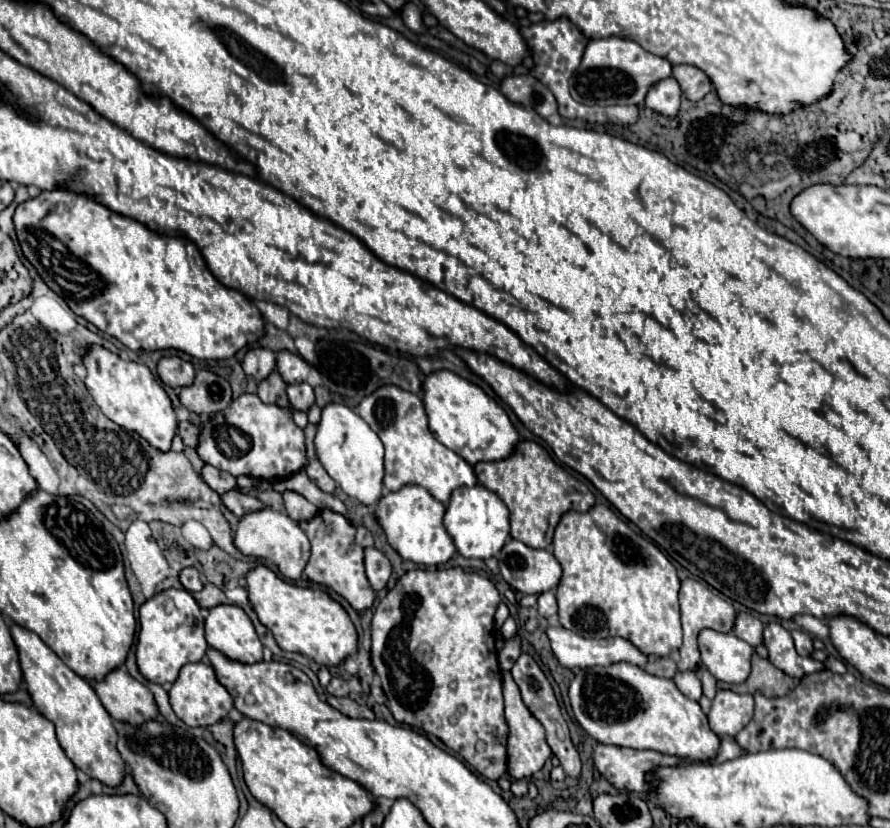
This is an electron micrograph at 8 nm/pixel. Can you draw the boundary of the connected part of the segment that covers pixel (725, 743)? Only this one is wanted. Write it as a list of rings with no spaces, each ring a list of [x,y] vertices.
[[[725,737],[721,739],[721,749],[717,753],[715,759],[711,761],[705,761],[705,763],[723,763],[723,761],[729,761],[729,759],[735,759],[735,757],[741,757],[745,751],[735,743],[733,737]]]

